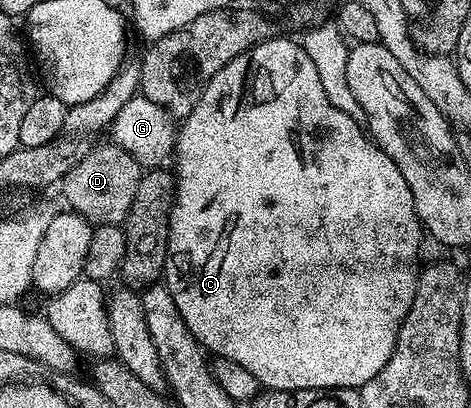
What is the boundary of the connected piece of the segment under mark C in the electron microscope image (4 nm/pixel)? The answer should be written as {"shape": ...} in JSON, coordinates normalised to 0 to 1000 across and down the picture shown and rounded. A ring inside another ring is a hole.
{"shape":[[[582,88],[569,93],[565,103],[552,103],[537,120],[499,137],[439,206],[439,216],[423,235],[414,265],[382,301],[380,316],[372,328],[372,397],[376,387],[376,417],[372,434],[376,439],[376,478],[367,483],[367,517],[359,532],[359,615],[350,630],[350,667],[346,674],[348,699],[359,703],[367,721],[372,745],[380,755],[380,775],[389,794],[406,814],[420,848],[433,853],[446,870],[463,877],[480,877],[533,912],[541,931],[554,936],[565,956],[713,956],[718,951],[764,951],[773,946],[779,931],[788,931],[822,892],[830,863],[839,853],[839,833],[847,824],[847,804],[873,755],[873,735],[881,735],[881,706],[885,703],[885,674],[890,650],[885,652],[885,620],[894,613],[894,583],[898,586],[898,556],[885,522],[881,520],[881,490],[873,480],[873,461],[864,461],[864,441],[856,441],[856,422],[822,382],[798,348],[790,346],[786,331],[771,316],[769,301],[745,294],[737,275],[720,275],[694,245],[694,225],[686,225],[686,206],[677,199],[677,176],[669,176],[669,157],[660,157],[660,137],[641,118],[637,100],[614,93],[594,93]]]}

